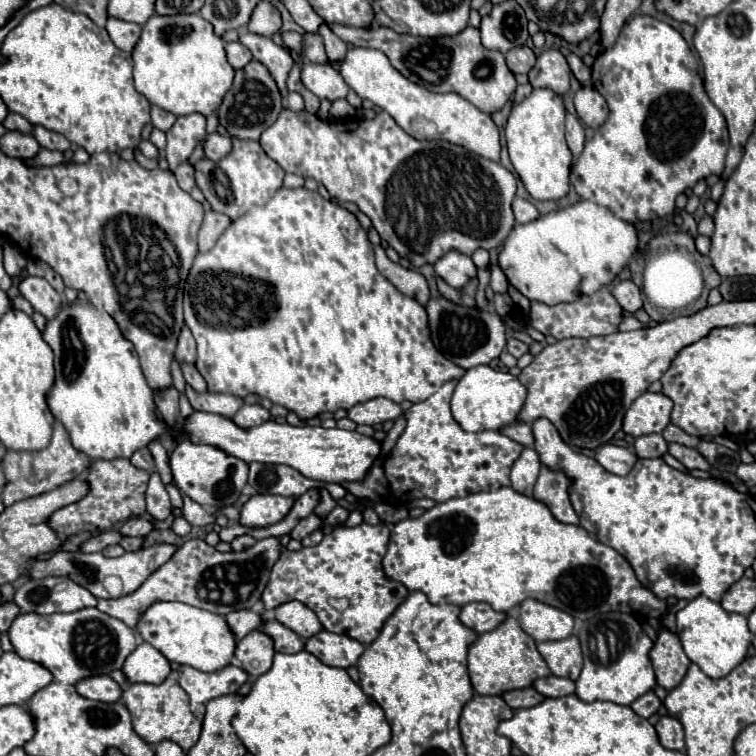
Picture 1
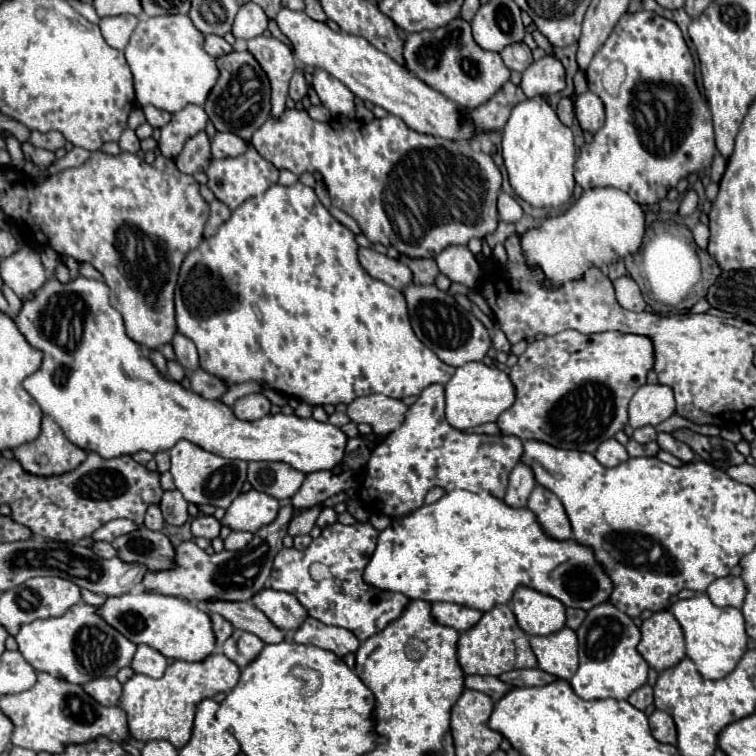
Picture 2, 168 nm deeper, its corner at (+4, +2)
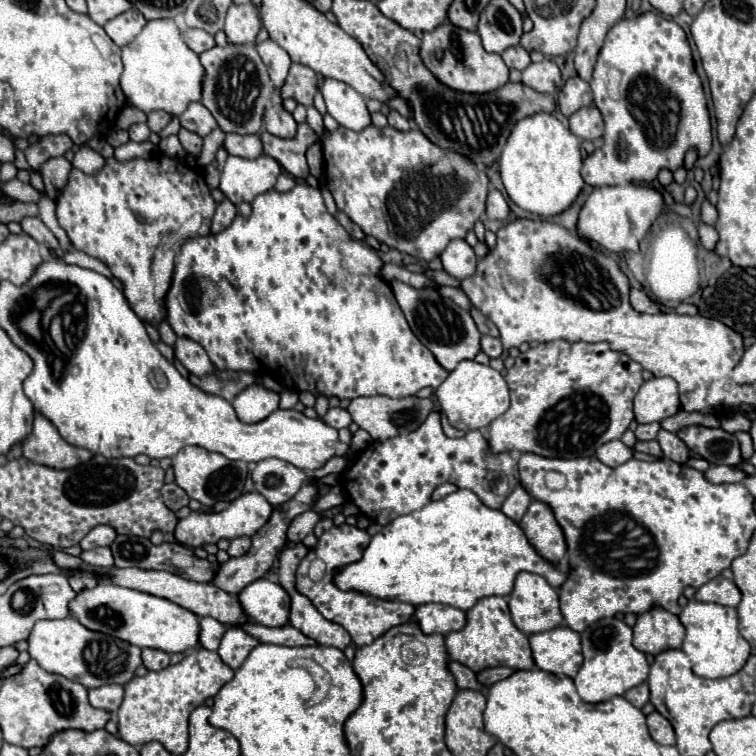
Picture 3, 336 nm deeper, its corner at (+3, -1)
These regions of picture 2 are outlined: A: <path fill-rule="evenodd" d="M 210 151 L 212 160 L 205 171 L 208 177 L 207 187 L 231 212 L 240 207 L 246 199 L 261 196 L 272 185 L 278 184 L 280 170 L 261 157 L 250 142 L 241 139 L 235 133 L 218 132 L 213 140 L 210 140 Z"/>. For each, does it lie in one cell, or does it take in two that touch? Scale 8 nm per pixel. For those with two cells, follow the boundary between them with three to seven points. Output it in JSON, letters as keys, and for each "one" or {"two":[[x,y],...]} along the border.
{"A":{"two":[[249,144],[244,152],[234,157],[212,158]]}}

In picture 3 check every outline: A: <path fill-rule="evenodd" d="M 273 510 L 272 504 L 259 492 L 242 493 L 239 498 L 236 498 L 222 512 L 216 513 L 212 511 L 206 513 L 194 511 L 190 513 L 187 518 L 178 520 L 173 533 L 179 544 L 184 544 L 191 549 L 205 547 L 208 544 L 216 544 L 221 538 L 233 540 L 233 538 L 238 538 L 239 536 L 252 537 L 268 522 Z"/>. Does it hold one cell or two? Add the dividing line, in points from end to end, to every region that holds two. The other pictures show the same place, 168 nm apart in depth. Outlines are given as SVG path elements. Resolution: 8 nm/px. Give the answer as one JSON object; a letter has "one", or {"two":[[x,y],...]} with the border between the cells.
{"A":"one"}

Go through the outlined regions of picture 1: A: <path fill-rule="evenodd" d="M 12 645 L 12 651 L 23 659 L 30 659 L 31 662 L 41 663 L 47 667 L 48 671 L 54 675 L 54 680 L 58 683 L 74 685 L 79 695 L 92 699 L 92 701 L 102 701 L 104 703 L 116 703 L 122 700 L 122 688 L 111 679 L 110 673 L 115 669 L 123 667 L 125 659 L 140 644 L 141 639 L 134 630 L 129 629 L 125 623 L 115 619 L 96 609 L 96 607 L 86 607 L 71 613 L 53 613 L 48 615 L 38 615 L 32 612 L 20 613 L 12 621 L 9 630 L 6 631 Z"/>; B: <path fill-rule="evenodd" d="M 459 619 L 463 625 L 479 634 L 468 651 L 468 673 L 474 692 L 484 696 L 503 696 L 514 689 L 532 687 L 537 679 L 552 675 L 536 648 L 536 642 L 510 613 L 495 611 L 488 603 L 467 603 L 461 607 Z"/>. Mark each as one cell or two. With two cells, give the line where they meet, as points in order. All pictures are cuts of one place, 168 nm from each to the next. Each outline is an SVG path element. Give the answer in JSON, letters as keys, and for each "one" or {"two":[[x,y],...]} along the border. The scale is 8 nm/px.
{"A":{"two":[[108,675],[92,674],[81,678],[73,684]]},"B":{"two":[[510,614],[492,630],[483,631],[479,634]]}}

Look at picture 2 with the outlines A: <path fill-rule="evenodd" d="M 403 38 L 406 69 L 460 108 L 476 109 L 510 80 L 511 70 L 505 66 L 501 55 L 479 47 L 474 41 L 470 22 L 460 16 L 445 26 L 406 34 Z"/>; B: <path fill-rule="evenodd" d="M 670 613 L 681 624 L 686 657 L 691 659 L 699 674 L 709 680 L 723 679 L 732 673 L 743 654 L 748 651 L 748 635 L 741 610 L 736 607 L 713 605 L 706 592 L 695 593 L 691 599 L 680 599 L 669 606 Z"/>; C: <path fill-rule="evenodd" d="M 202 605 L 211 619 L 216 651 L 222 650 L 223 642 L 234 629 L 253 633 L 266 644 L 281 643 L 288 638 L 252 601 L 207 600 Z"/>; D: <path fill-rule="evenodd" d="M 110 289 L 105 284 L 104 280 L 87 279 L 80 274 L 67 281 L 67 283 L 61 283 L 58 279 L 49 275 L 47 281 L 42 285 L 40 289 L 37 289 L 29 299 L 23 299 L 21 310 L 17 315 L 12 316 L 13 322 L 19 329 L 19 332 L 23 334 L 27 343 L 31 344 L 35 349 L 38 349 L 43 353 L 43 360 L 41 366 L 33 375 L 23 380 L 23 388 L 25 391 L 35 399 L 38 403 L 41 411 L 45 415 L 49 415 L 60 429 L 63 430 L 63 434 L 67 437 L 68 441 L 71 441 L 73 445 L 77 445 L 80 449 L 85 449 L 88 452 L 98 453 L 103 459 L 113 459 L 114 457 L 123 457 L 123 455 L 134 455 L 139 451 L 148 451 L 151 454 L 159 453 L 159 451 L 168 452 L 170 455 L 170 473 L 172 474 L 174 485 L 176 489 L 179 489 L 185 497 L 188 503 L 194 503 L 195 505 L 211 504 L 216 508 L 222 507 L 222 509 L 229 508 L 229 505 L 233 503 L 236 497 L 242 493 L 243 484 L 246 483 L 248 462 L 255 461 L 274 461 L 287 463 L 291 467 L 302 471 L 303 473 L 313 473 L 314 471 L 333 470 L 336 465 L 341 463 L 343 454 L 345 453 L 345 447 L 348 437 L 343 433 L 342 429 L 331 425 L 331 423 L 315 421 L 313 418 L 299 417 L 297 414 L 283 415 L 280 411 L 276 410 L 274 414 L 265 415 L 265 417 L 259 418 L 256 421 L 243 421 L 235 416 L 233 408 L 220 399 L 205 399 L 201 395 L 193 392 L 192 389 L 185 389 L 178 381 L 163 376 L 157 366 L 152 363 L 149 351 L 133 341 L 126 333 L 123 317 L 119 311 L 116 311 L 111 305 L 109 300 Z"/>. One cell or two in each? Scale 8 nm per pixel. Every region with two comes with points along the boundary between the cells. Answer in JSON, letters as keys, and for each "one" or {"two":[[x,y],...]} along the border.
{"A":"one","B":"one","C":{"two":[[209,614],[211,612],[220,614],[234,628]]},"D":{"two":[[168,452],[179,440],[186,439],[220,456],[241,459],[247,462]]}}

